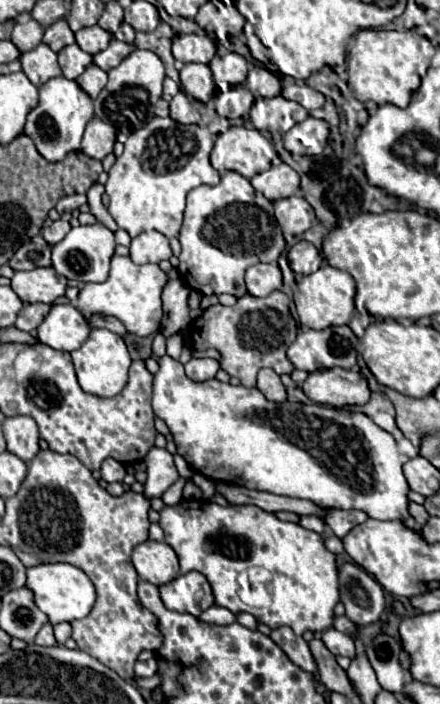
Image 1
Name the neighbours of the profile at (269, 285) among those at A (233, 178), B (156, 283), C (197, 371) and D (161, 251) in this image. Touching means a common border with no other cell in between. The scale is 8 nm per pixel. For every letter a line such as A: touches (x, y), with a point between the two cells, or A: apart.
A: touches (251, 266)
B: apart
C: apart
D: apart

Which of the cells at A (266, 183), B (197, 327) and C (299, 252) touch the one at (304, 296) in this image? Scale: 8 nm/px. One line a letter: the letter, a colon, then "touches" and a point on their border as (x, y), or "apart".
A: apart
B: touches (296, 318)
C: touches (315, 270)

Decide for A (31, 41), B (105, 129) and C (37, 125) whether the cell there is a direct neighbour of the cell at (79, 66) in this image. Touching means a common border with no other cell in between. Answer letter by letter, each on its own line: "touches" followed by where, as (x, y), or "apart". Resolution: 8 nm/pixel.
A: apart
B: apart
C: touches (67, 78)

